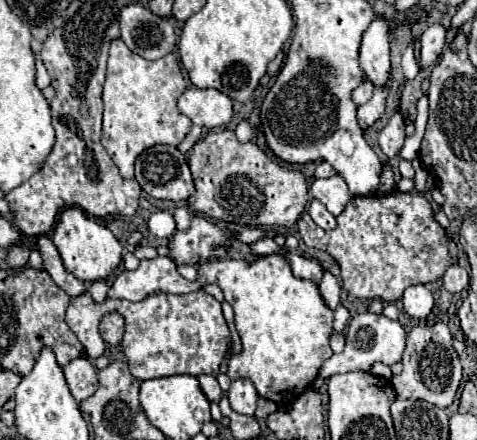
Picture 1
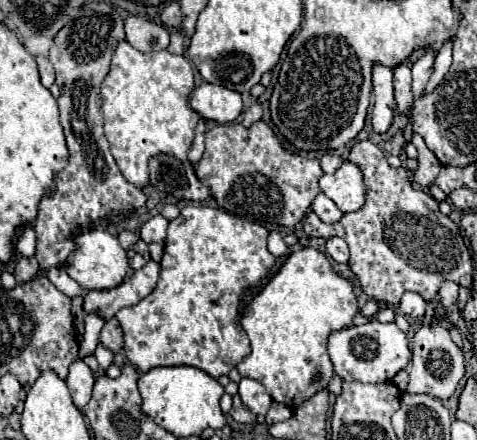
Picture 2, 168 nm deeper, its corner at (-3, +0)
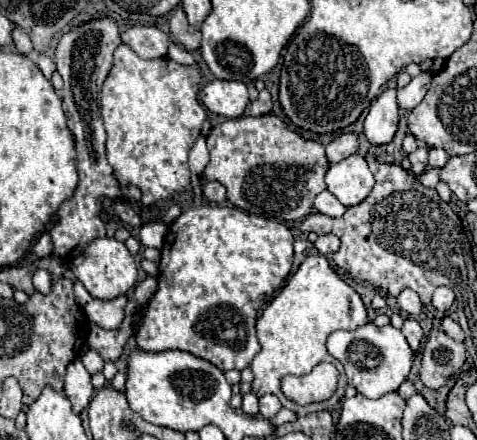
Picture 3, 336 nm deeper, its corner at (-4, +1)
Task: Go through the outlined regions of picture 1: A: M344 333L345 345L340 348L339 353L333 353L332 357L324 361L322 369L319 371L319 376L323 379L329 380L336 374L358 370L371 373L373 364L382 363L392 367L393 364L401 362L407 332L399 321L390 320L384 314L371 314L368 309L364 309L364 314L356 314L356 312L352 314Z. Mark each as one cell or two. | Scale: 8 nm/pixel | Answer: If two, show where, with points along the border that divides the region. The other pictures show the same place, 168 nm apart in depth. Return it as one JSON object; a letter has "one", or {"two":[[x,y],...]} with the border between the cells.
{"A":"one"}

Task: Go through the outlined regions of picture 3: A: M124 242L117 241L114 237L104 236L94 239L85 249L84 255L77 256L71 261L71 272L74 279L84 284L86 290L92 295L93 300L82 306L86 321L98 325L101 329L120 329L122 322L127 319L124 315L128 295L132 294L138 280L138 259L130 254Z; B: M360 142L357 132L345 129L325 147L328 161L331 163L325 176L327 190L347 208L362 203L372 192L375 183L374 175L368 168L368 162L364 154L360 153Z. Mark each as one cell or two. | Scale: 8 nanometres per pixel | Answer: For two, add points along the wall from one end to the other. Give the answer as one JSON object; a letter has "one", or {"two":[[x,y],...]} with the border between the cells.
{"A":{"two":[[127,296],[121,295],[110,300],[93,298]]},"B":{"two":[[359,152],[353,152],[331,164]]}}

